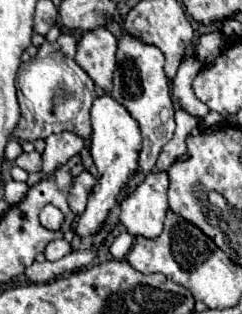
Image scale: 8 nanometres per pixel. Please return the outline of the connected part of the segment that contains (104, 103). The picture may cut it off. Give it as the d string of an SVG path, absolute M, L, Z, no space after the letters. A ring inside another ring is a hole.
M103 93L93 101L91 127L93 127L91 157L99 175L97 175L97 185L93 187L89 195L87 209L79 217L77 227L75 227L75 233L79 237L89 237L101 229L103 221L109 217L111 209L117 205L117 197L121 189L125 187L125 181L129 179L133 169L137 169L137 153L141 151L141 131L139 131L137 121L109 93Z

